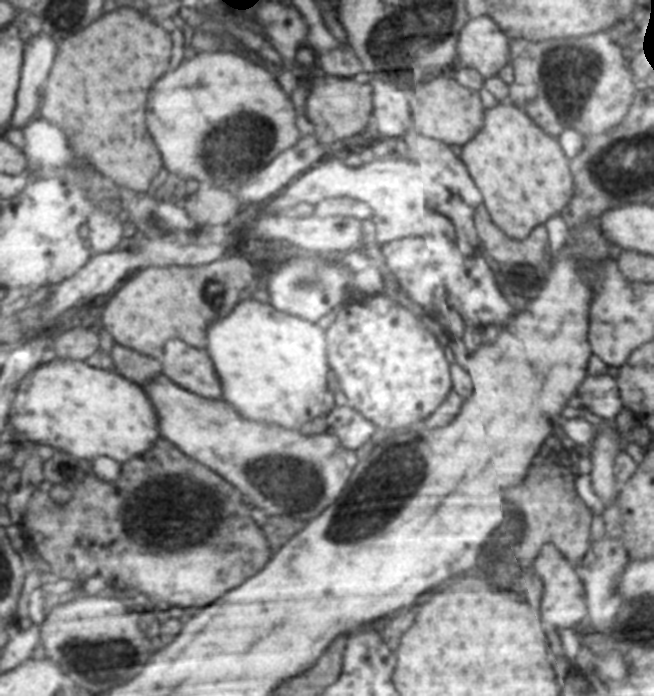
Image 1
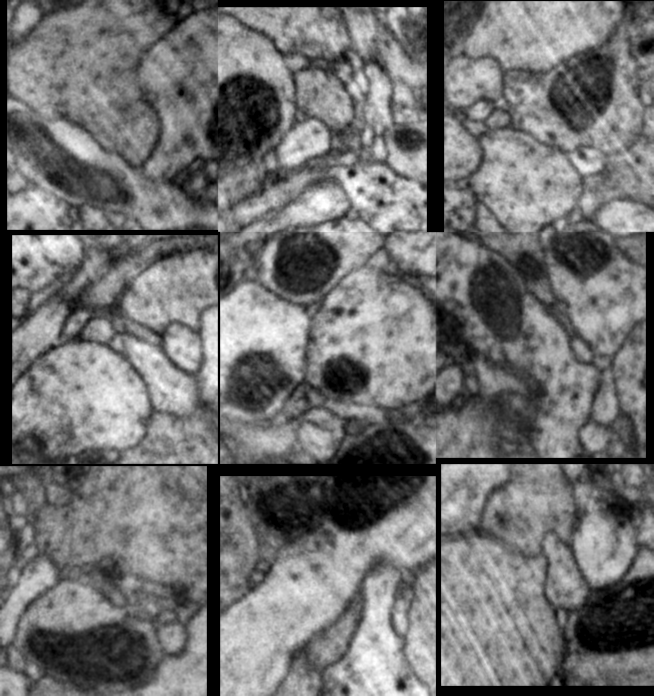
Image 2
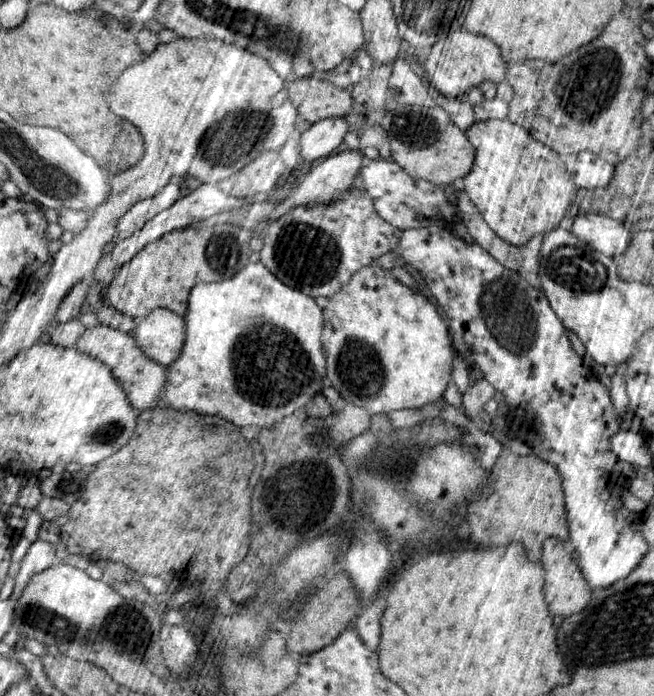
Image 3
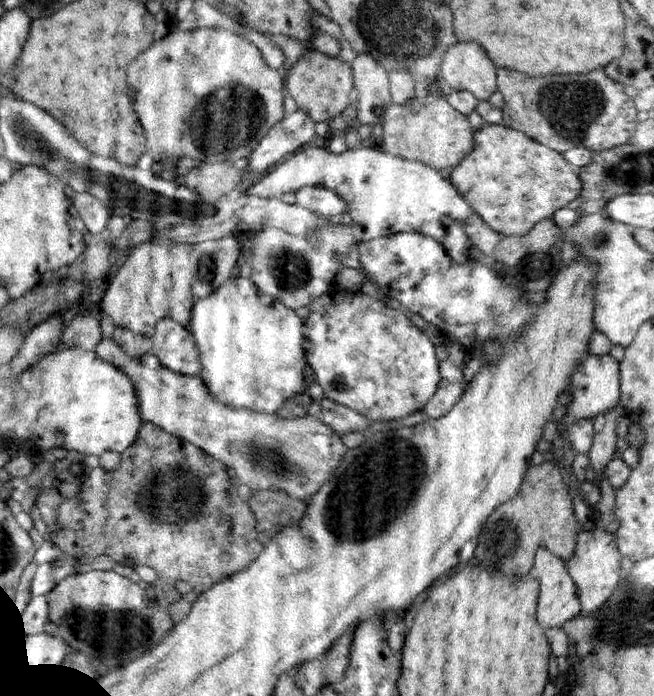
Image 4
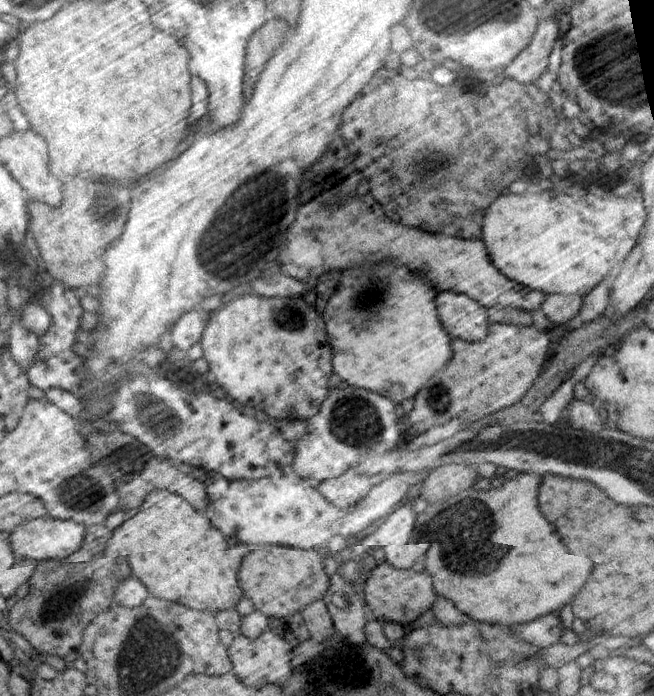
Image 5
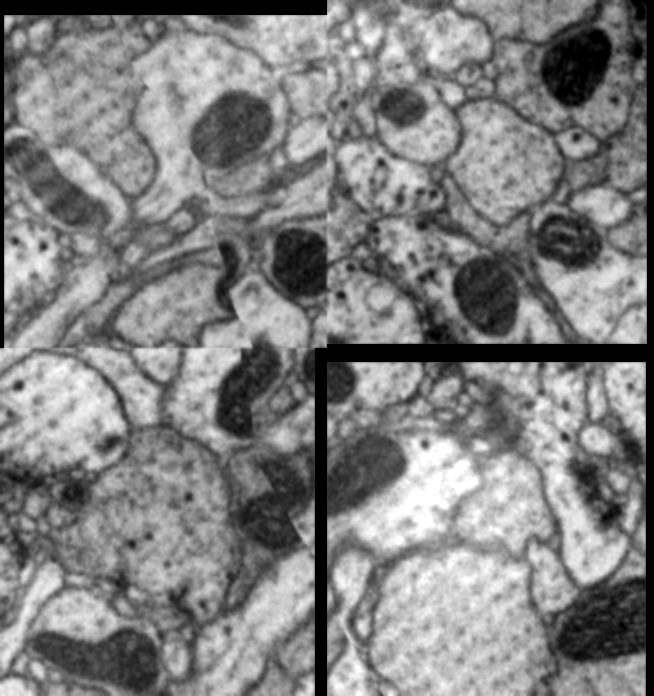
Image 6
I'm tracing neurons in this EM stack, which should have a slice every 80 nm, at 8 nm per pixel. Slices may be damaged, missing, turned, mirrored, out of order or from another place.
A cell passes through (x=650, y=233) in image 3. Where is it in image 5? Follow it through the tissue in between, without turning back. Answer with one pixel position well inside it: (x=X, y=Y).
(x=5, y=512)

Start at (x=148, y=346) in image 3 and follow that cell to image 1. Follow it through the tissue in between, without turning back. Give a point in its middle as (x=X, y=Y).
(x=189, y=368)

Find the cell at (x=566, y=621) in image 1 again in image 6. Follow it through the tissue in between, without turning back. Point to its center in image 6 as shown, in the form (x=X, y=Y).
(x=553, y=592)

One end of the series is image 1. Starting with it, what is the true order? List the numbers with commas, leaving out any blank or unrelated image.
1, 4, 5, 2, 6, 3

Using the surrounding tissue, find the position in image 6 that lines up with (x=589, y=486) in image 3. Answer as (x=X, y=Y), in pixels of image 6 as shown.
(x=565, y=481)

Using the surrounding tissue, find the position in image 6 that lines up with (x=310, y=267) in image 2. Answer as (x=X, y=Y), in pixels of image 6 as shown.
(x=308, y=268)

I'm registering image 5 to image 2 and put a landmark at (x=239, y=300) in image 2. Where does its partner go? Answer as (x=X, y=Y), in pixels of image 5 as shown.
(x=409, y=382)

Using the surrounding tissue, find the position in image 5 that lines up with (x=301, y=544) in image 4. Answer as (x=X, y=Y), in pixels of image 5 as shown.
(x=303, y=152)

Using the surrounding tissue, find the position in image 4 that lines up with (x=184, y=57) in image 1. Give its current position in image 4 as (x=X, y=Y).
(x=169, y=34)

